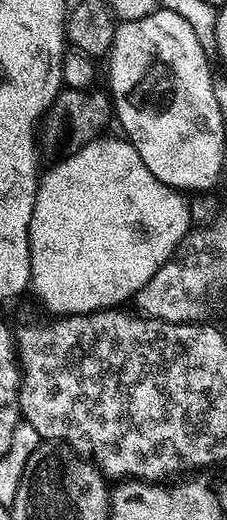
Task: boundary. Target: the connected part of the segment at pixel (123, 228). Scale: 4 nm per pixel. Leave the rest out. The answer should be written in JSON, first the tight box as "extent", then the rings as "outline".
{"extent":[29,138,192,316],"outline":[[[99,138],[88,142],[80,150],[63,155],[59,164],[54,164],[50,169],[41,173],[38,189],[36,190],[36,202],[32,206],[32,222],[30,223],[30,281],[29,287],[38,295],[38,300],[50,311],[50,314],[58,316],[84,316],[87,312],[98,312],[102,308],[117,308],[125,305],[125,300],[133,301],[137,297],[138,291],[145,286],[168,262],[168,258],[178,249],[178,243],[185,238],[186,233],[192,227],[190,219],[190,205],[187,197],[179,189],[168,186],[144,166],[144,158],[136,154],[136,150],[131,146],[129,140],[119,138],[119,140],[106,140]]]}

